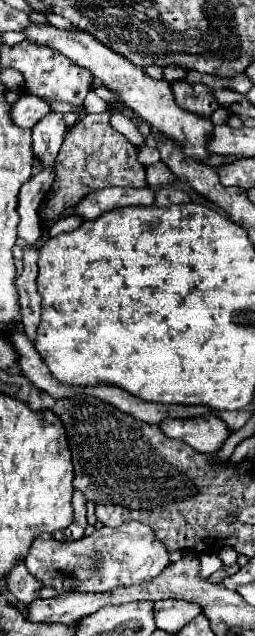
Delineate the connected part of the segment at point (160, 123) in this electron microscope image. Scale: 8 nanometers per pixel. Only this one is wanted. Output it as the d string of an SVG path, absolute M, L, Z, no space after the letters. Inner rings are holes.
M32 22L24 30L24 34L26 34L28 40L32 40L36 44L42 44L42 46L48 46L54 52L60 52L62 56L70 58L74 64L78 64L82 68L88 68L94 78L102 80L106 88L114 90L124 100L124 104L128 108L132 108L142 120L146 120L158 132L164 132L166 136L174 138L182 146L186 156L192 156L196 160L202 160L202 158L208 156L206 144L210 140L210 130L214 128L214 124L206 118L200 118L200 116L194 116L192 112L186 112L184 108L178 108L168 82L154 80L154 78L146 76L142 68L134 66L124 56L118 56L116 52L112 52L110 48L106 48L100 40L96 40L88 32L82 32L82 30L80 32L64 32L64 30L58 30L58 28L50 26L50 24L34 24Z

